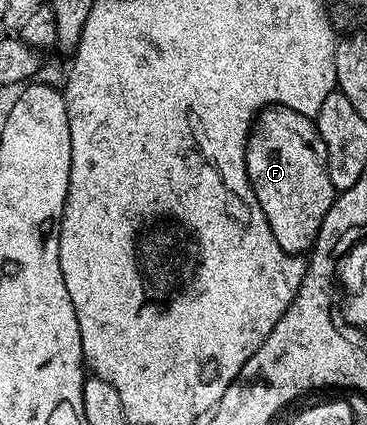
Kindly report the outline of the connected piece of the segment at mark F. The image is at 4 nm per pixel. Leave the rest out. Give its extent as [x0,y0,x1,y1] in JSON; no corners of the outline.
[245,106,337,255]

